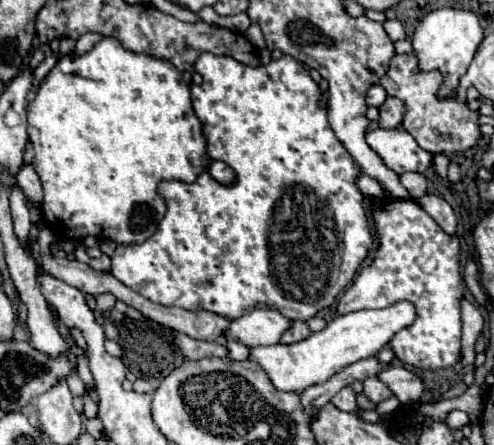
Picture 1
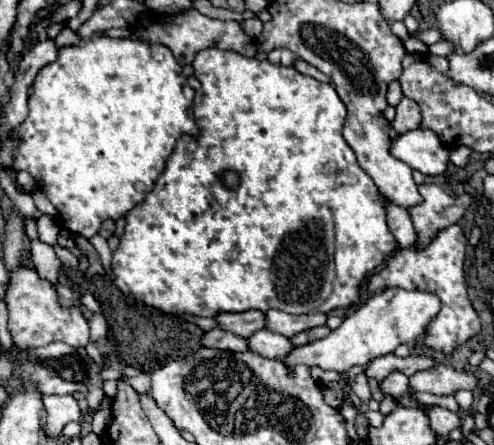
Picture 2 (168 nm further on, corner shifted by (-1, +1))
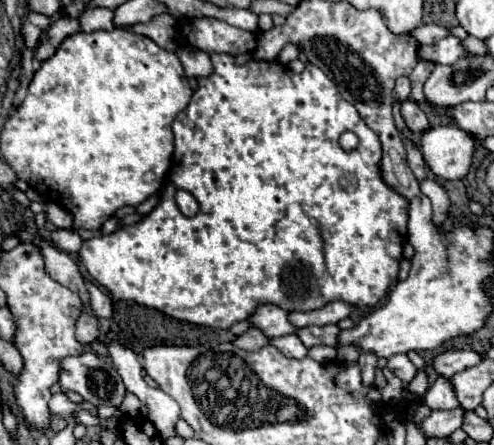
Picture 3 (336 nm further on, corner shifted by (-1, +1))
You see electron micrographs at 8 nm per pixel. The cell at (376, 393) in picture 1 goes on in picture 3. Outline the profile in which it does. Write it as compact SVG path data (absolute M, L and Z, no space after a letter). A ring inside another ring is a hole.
M395 354L389 358L389 364L387 368L403 382L403 384L409 384L415 374L417 374L417 368L411 364L411 360L405 356L405 354Z

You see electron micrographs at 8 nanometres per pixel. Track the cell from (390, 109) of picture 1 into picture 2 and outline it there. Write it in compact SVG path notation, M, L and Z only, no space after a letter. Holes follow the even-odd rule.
M403 98L397 106L397 116L393 120L393 130L397 130L399 134L403 132L409 132L409 130L415 130L419 128L421 124L421 108L417 106L415 100L409 100L409 98Z

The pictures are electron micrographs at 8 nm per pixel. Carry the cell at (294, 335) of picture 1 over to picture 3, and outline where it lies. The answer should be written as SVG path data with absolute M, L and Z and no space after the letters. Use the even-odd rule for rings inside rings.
M307 326L307 328L301 328L297 334L307 348L335 346L339 328L337 326Z

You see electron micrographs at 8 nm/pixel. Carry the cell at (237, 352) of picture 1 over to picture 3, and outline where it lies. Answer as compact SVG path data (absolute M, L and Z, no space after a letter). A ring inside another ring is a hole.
M295 332L287 334L287 336L271 338L271 346L279 348L285 356L291 356L291 358L303 358L305 356L305 346L303 346L303 342L299 340L299 336Z

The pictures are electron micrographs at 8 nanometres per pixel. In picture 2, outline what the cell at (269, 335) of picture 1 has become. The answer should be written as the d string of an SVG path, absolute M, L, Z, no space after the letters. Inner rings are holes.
M267 310L267 328L273 332L279 332L283 336L293 338L295 334L315 328L315 326L325 326L327 324L327 314L305 314L305 316L295 316L279 310Z

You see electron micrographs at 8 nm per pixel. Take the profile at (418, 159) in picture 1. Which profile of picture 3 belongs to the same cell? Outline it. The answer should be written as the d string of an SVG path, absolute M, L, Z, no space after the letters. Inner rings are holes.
M433 126L421 136L421 152L431 172L445 180L459 180L467 174L475 138L467 132L449 126Z

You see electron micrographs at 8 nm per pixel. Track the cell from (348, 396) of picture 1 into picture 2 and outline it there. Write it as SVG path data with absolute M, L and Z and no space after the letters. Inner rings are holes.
M361 372L355 380L353 380L353 392L357 394L357 398L363 402L363 404L367 404L369 400L371 400L371 392L369 392L369 384L367 384L369 380L367 380L367 376L365 376L365 372Z

